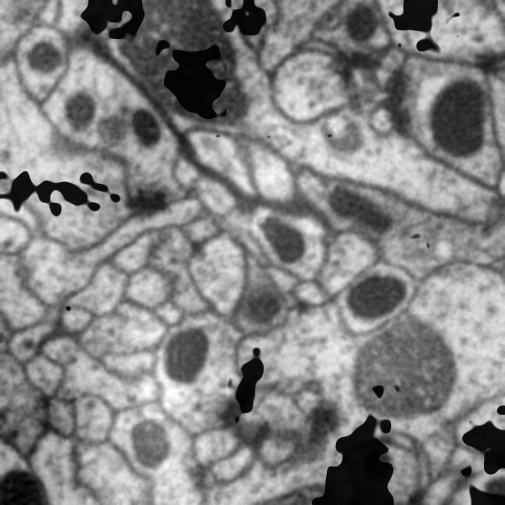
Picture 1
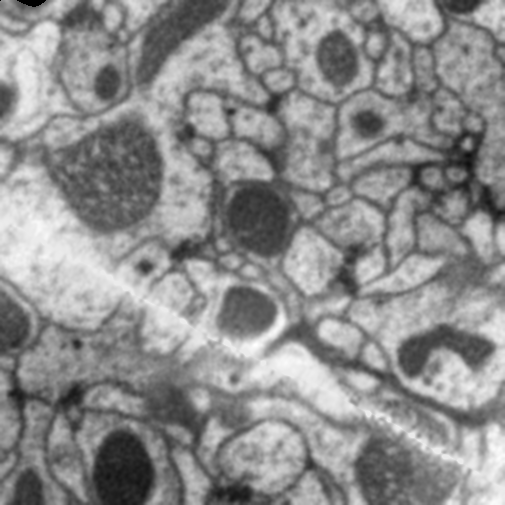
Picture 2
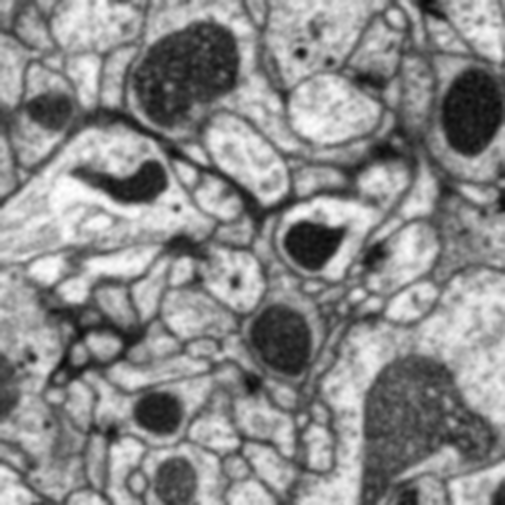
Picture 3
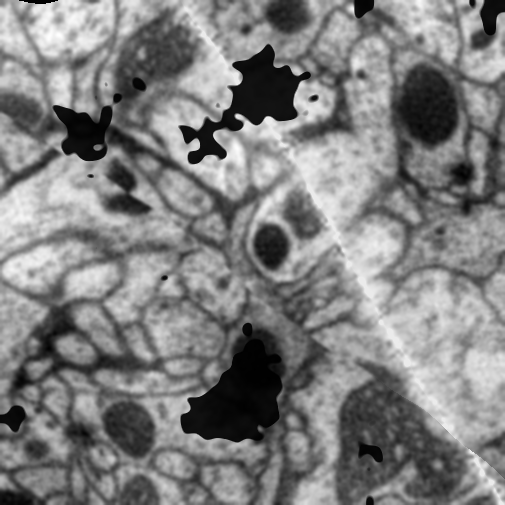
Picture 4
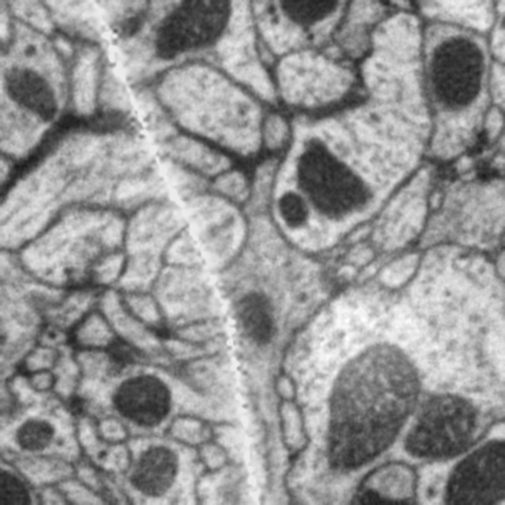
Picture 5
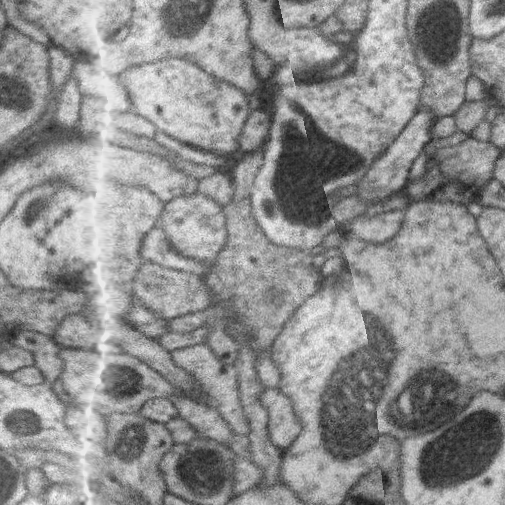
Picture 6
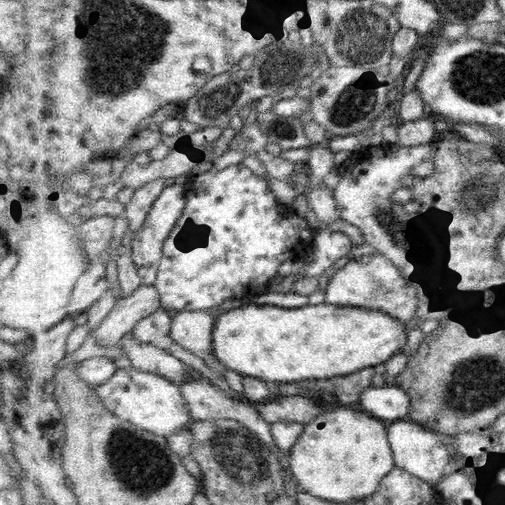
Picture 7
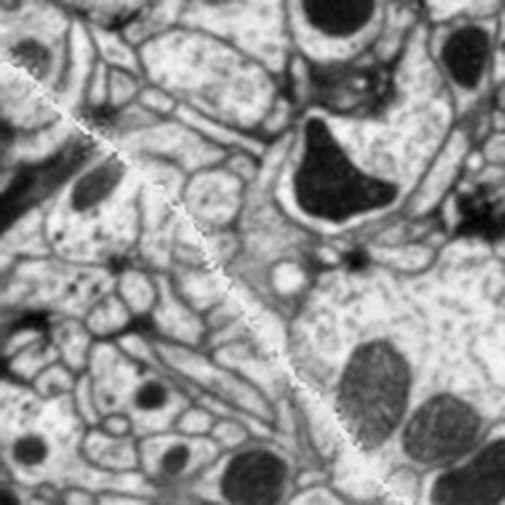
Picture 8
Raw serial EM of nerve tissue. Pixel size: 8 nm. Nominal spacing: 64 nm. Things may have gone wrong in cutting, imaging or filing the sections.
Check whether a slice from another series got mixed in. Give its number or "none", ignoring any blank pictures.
7

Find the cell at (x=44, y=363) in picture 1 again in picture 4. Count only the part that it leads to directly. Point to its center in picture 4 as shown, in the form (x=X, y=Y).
(x=58, y=396)

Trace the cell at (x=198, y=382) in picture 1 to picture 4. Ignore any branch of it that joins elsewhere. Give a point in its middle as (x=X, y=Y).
(x=178, y=465)

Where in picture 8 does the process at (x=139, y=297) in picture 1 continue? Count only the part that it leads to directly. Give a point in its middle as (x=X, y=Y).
(x=206, y=292)

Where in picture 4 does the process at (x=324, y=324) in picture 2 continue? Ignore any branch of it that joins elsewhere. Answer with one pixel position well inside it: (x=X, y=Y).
(x=186, y=196)

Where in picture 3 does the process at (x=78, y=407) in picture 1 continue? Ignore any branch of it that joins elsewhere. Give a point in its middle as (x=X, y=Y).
(x=125, y=454)

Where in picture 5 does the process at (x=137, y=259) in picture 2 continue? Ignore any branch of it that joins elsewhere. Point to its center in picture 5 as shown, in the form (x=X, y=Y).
(x=394, y=275)

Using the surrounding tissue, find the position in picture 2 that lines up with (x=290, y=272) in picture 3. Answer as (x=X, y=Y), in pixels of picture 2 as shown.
(x=259, y=285)

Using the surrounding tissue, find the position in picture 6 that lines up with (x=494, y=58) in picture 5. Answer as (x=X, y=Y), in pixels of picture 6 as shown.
(x=472, y=26)

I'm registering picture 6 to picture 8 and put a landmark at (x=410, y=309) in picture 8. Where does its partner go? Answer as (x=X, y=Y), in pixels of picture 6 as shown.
(x=388, y=278)

